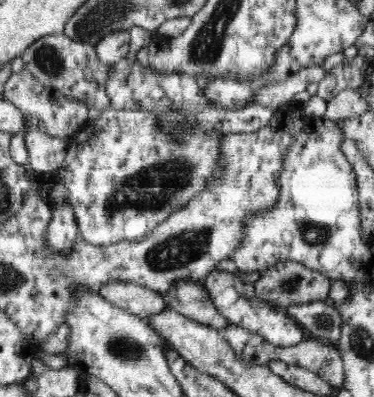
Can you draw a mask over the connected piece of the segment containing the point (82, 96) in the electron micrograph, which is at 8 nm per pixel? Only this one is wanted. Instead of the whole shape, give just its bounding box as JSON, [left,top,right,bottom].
[21,33,111,112]

